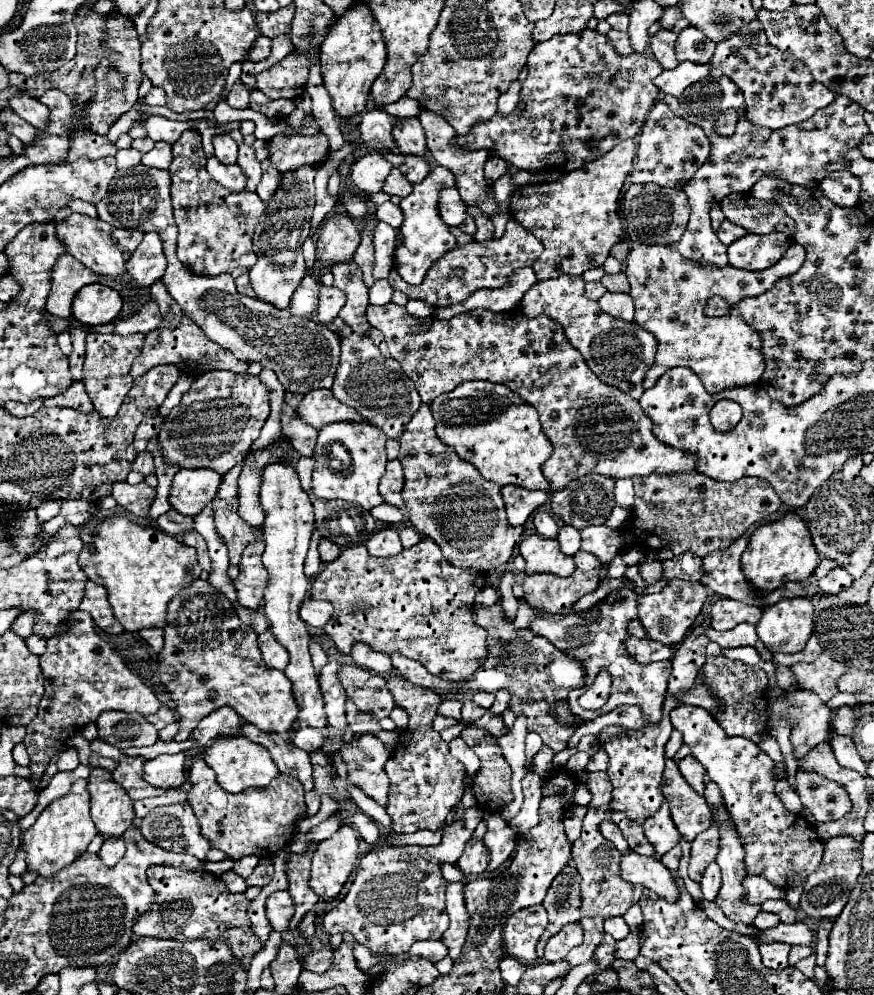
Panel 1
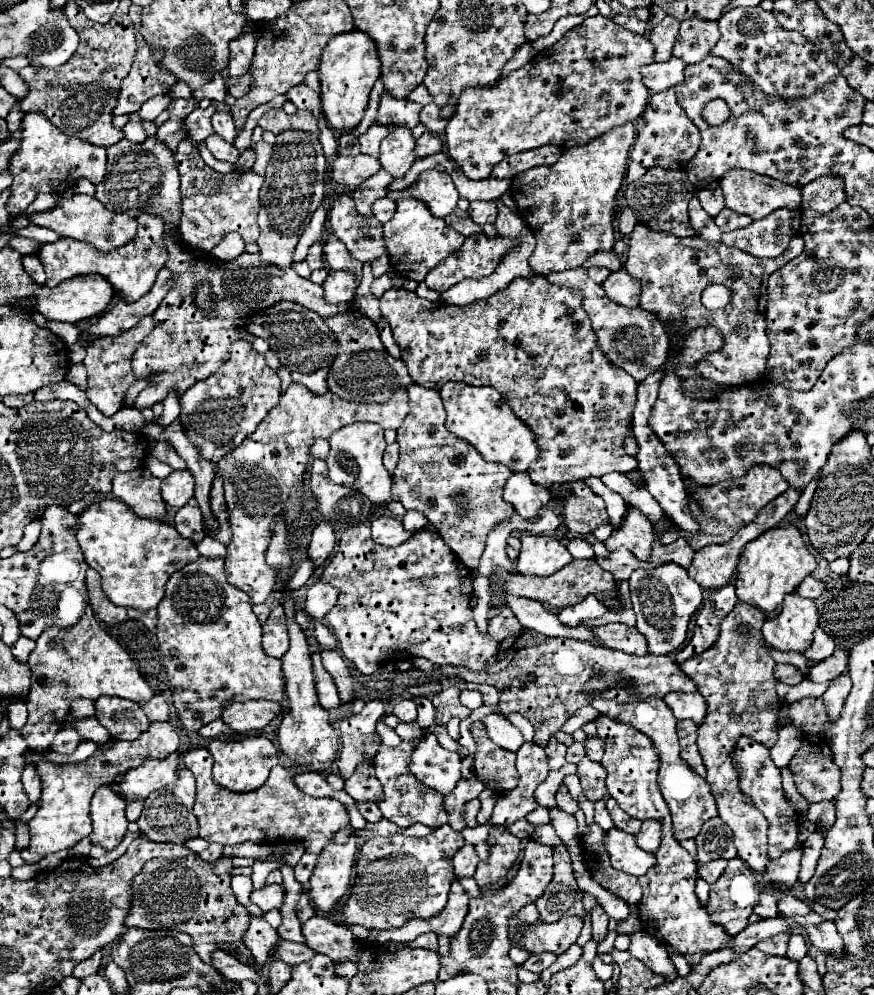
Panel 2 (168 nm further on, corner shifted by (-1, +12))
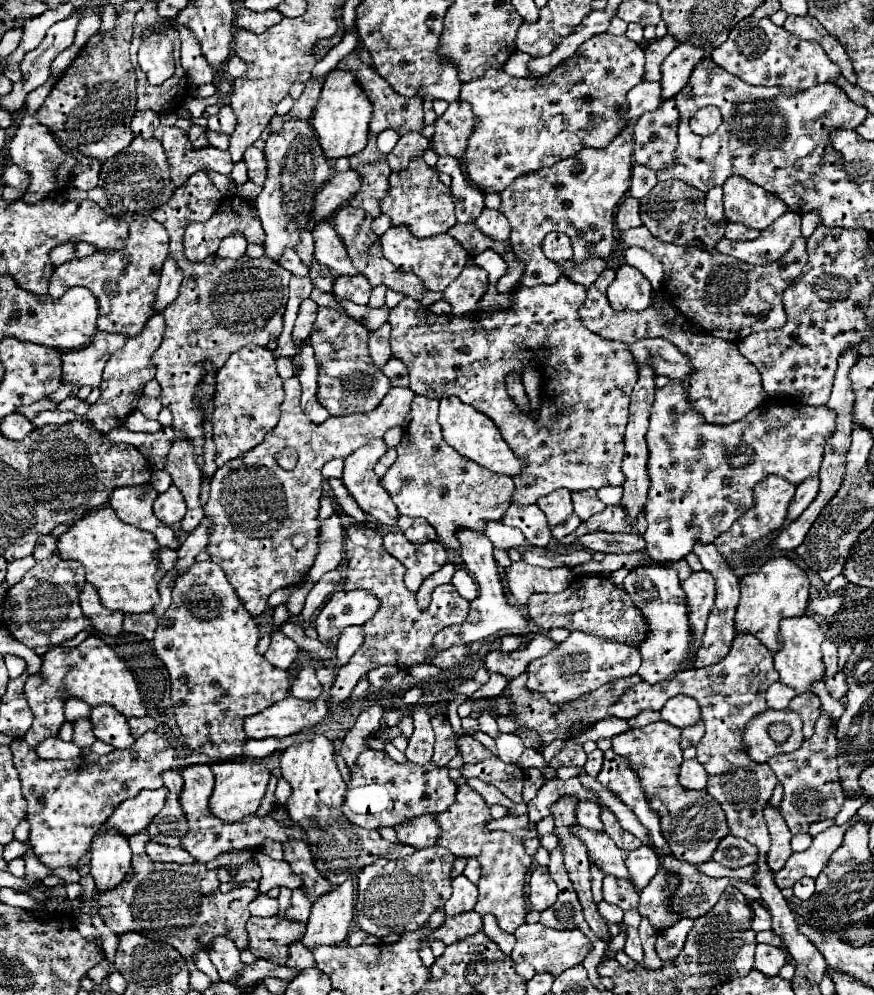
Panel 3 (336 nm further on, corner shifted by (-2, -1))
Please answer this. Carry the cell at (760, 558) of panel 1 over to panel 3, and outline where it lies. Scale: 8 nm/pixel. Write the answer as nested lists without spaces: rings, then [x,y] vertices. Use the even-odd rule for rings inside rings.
[[[771,558],[765,562],[759,572],[741,578],[741,600],[735,612],[735,630],[737,634],[753,634],[769,652],[779,650],[779,622],[787,616],[803,616],[809,602],[809,578],[807,574],[789,558]]]

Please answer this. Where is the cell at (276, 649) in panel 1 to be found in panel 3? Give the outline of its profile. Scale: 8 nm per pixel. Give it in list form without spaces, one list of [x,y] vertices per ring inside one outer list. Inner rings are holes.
[[[279,630],[279,632],[275,632],[275,634],[271,636],[271,646],[269,646],[269,650],[265,652],[265,658],[267,658],[273,666],[287,670],[287,668],[293,664],[293,660],[297,658],[297,654],[299,654],[297,644]]]

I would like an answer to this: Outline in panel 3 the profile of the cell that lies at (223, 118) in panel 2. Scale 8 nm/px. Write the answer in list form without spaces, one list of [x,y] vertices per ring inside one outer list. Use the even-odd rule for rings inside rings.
[[[221,106],[219,114],[209,116],[209,130],[231,134],[235,130],[235,126],[237,126],[237,118],[235,118],[231,106]]]

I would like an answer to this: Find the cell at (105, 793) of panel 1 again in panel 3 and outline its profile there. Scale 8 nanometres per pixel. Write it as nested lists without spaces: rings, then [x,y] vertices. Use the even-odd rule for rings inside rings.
[[[115,832],[95,836],[91,842],[91,864],[89,866],[91,866],[91,876],[95,878],[97,890],[107,892],[107,890],[117,888],[125,880],[125,874],[131,870],[131,848],[129,848],[127,838]]]

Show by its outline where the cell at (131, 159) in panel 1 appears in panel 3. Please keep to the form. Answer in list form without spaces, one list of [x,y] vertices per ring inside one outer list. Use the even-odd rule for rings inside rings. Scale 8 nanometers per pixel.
[[[143,110],[143,112],[137,112],[133,122],[131,122],[131,130],[135,132],[135,136],[141,136],[141,138],[151,138],[155,128],[159,126],[159,114],[151,112],[151,110]]]

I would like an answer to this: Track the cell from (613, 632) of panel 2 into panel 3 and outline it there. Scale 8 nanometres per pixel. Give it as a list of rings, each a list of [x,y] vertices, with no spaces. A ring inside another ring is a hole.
[[[571,632],[565,642],[555,646],[549,654],[527,664],[527,690],[541,692],[551,704],[573,702],[575,698],[589,694],[603,684],[609,684],[619,678],[629,678],[639,670],[639,650],[623,646],[619,642],[591,638],[583,632]]]

